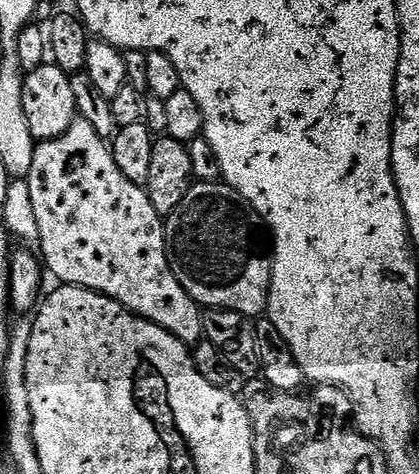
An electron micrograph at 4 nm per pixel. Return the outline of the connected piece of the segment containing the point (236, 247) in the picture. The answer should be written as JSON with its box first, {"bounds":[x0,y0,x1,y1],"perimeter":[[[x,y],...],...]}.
{"bounds":[165,181,274,320],"perimeter":[[[195,181],[188,196],[165,219],[166,255],[176,280],[203,308],[240,312],[258,320],[266,314],[274,256],[268,227],[252,204],[225,181]]]}

